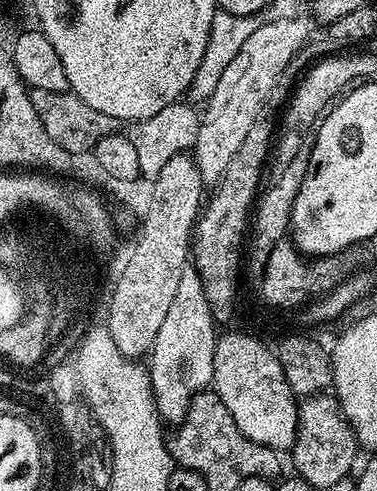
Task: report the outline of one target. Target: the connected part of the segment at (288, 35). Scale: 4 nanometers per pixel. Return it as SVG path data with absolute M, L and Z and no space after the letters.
M305 19L258 22L255 33L247 37L243 49L239 49L231 65L227 65L219 85L215 85L215 93L211 93L211 97L204 100L205 109L200 112L198 139L191 150L191 158L197 164L202 184L215 185L221 180L223 173L227 173L227 165L231 165L231 159L247 141L251 125L262 116L261 99L264 99L269 87L281 83L287 65L291 65L291 61L310 39L309 23Z

